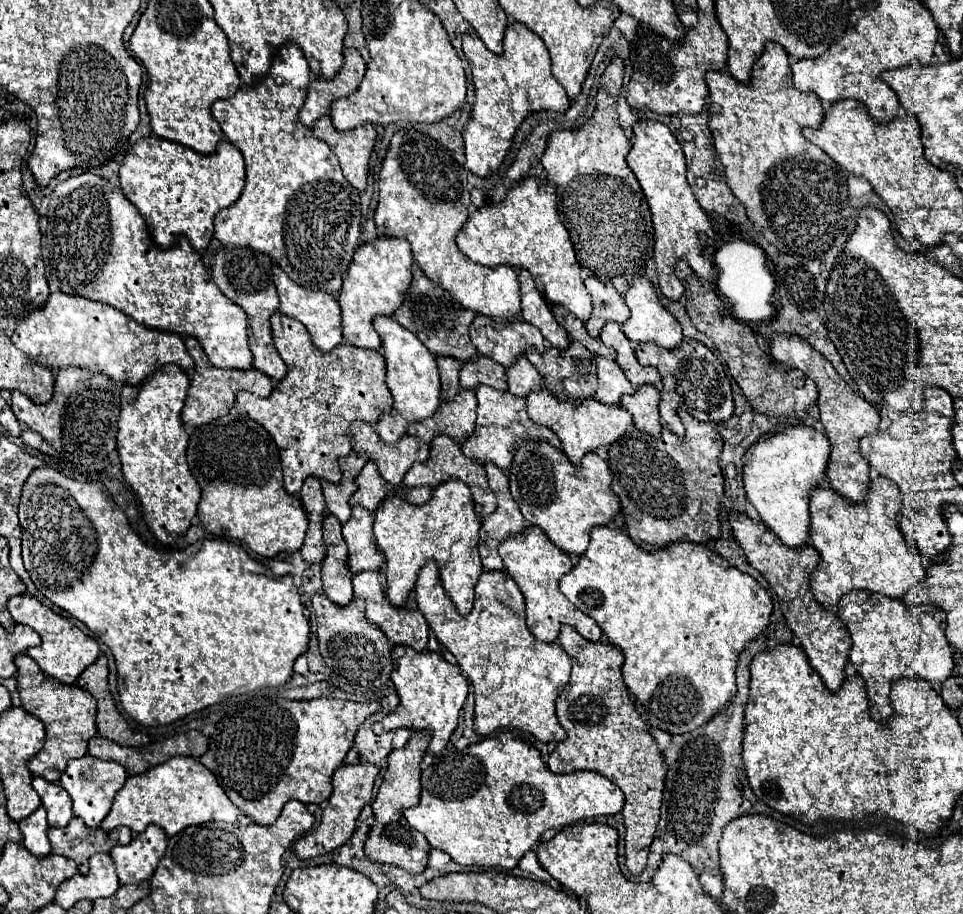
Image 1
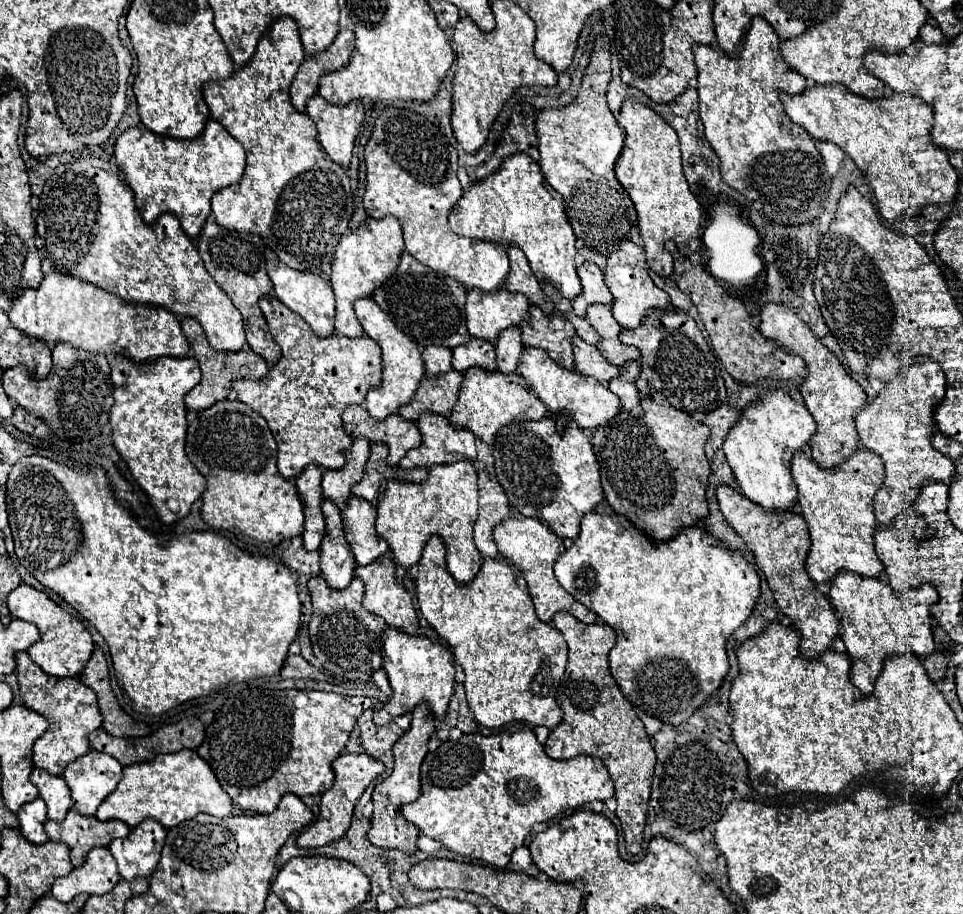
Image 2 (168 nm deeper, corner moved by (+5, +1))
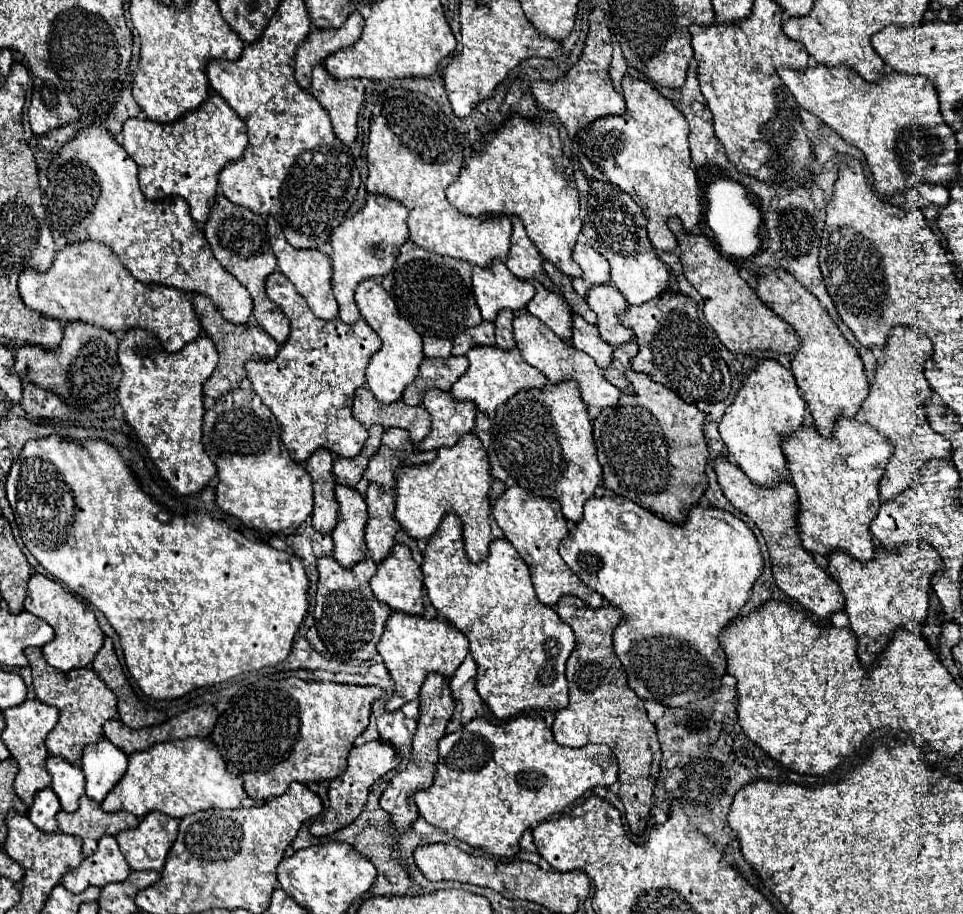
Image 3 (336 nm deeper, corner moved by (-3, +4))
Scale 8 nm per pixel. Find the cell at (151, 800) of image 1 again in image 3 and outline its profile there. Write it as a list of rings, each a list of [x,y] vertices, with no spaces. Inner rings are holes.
[[[191,737],[155,743],[145,751],[133,753],[121,783],[107,793],[101,807],[103,811],[129,811],[137,817],[143,817],[149,811],[163,811],[169,817],[183,819],[185,815],[213,807],[235,809],[243,795],[243,779],[227,771],[215,743],[211,739]]]

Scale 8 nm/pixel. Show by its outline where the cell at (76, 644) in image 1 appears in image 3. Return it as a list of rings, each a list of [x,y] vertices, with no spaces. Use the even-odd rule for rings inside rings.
[[[35,573],[29,579],[29,593],[25,599],[25,609],[43,621],[47,621],[55,629],[55,639],[43,647],[43,655],[47,663],[63,673],[87,667],[103,643],[103,633],[99,629],[99,623],[93,615],[93,611],[81,603],[77,597],[73,597],[67,589],[61,587],[61,583],[53,581],[47,575]]]

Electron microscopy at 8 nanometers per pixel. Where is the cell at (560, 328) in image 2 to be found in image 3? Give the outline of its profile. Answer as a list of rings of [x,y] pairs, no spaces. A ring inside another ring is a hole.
[[[533,281],[537,293],[527,305],[527,311],[539,317],[557,337],[569,341],[571,339],[571,307],[563,299],[561,293],[547,291],[539,281]]]

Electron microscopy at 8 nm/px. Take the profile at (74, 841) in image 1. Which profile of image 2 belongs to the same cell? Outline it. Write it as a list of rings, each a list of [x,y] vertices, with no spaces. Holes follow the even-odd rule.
[[[71,808],[63,822],[47,820],[45,832],[49,840],[61,842],[69,848],[71,862],[75,868],[79,868],[85,864],[87,854],[93,848],[107,848],[115,838],[125,838],[131,830],[125,822],[101,822],[95,816],[81,816]]]

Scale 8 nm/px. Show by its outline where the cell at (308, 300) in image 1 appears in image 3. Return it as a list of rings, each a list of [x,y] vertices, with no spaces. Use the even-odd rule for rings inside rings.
[[[269,219],[269,235],[271,235],[271,245],[273,245],[273,253],[277,257],[277,265],[279,271],[283,275],[287,275],[287,279],[293,281],[293,285],[297,287],[297,291],[305,297],[305,301],[309,303],[311,311],[319,317],[319,319],[337,319],[339,315],[339,307],[337,301],[333,297],[331,291],[331,261],[327,255],[323,255],[319,249],[315,251],[303,251],[297,247],[291,247],[279,227],[279,223],[275,223],[275,219]]]

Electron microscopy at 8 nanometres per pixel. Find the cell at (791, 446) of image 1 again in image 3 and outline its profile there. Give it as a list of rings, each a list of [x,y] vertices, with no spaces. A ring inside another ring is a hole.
[[[761,359],[757,367],[745,377],[733,403],[725,409],[719,423],[719,435],[727,445],[729,453],[735,457],[737,465],[745,475],[759,485],[777,485],[789,479],[787,459],[781,451],[781,439],[795,433],[803,425],[805,401],[799,395],[795,377],[775,359]]]

